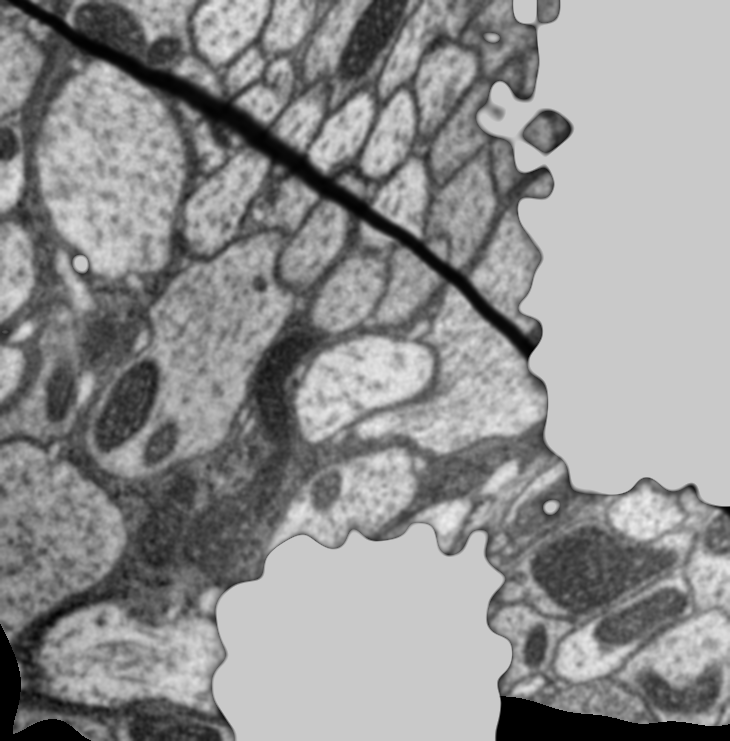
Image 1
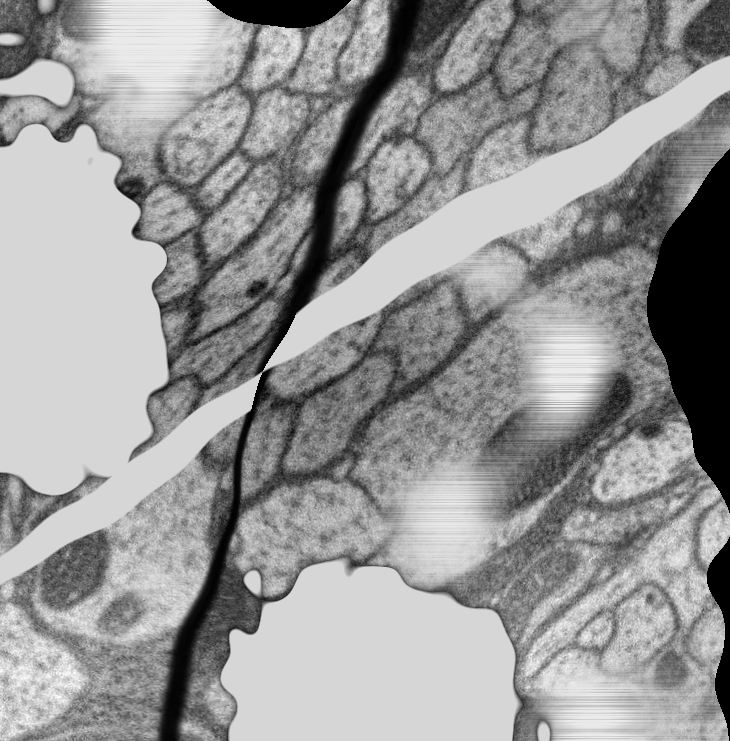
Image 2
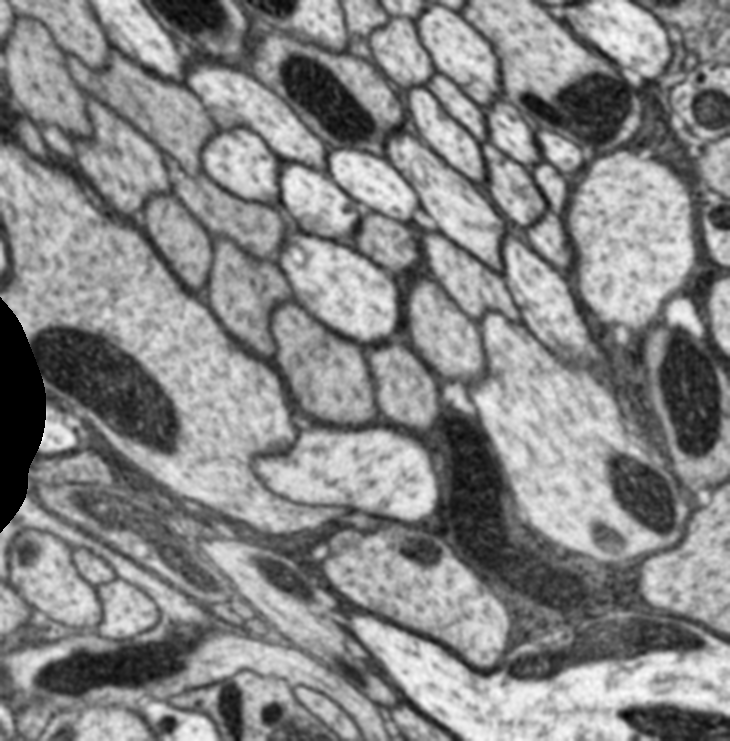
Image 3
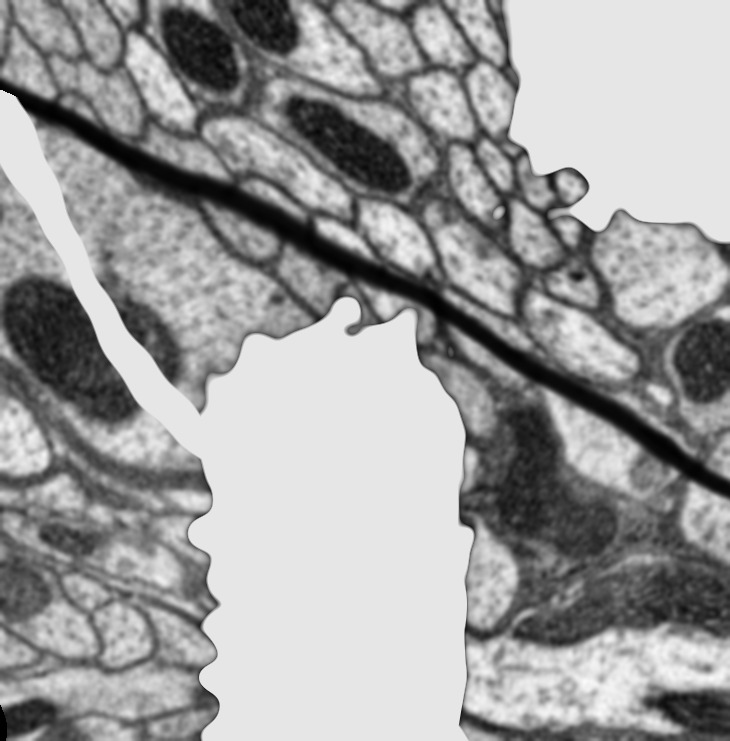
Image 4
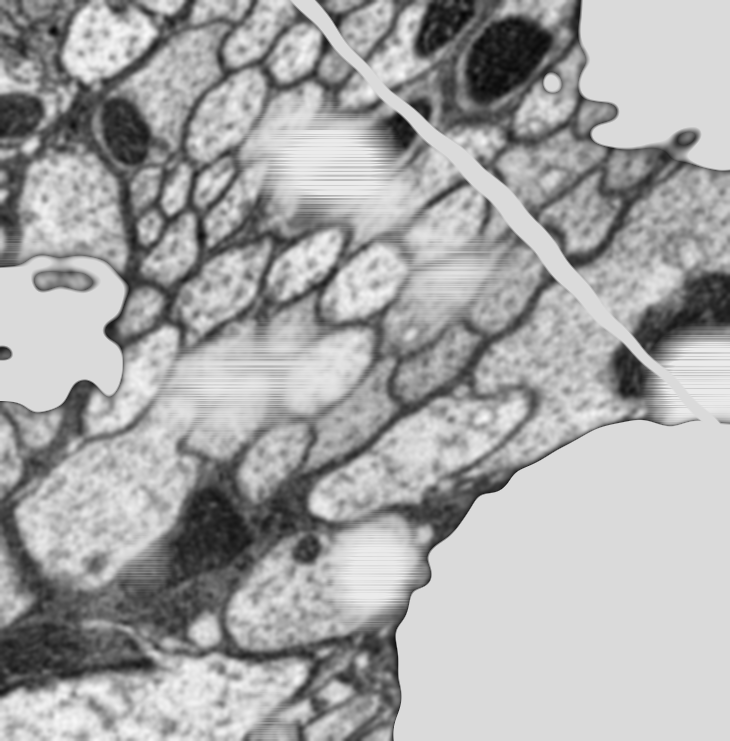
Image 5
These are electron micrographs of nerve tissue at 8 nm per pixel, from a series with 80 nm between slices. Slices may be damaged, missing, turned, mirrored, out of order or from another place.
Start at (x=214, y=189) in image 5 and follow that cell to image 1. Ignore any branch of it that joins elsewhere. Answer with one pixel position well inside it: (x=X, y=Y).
(x=250, y=66)

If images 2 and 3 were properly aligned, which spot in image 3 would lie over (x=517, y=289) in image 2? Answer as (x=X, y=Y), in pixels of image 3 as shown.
(x=148, y=231)

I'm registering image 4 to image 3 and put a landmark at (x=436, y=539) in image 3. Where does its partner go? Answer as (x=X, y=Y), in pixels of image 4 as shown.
(x=472, y=518)

